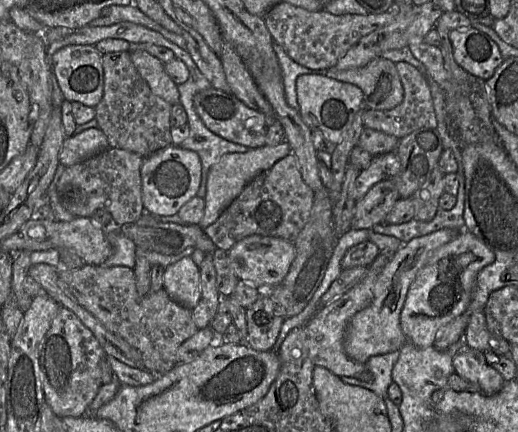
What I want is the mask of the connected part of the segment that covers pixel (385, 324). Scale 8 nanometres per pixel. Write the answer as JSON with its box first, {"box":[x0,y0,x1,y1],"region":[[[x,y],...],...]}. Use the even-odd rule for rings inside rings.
{"box":[344,228,459,363],"region":[[[445,228],[416,237],[404,243],[393,254],[375,282],[372,302],[357,312],[348,323],[344,336],[344,350],[348,357],[366,363],[372,356],[399,351],[408,342],[400,326],[400,313],[410,285],[429,257],[459,232]]]}

